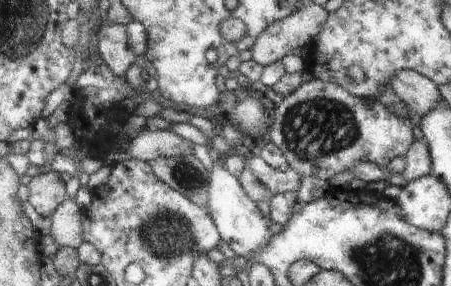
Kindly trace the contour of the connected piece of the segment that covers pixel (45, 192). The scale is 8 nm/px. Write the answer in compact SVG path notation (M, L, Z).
M44 170L42 174L33 177L27 186L30 192L29 201L44 217L55 215L69 198L67 182L54 170Z

